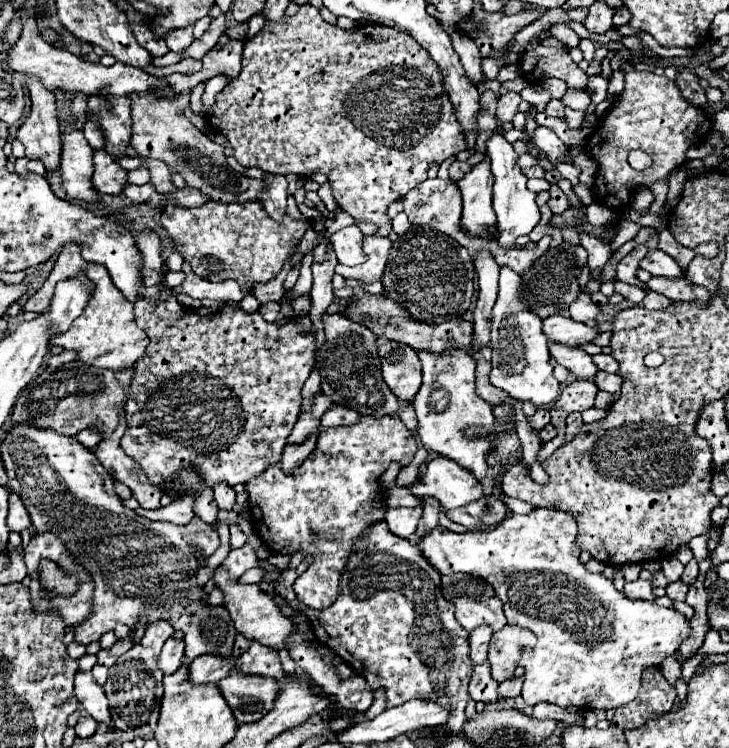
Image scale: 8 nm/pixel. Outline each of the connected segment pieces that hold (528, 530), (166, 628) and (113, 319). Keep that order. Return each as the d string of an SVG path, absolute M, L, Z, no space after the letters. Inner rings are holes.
M537 508L531 514L513 514L489 534L467 532L455 534L445 528L433 528L417 546L425 560L445 576L465 572L487 580L505 606L511 626L521 626L537 636L537 646L525 650L521 666L525 668L523 700L529 706L539 702L557 704L561 708L619 708L631 702L641 686L641 674L649 666L661 666L667 656L679 652L679 646L691 634L689 620L673 608L661 608L645 600L629 600L617 592L613 582L603 574L591 574L579 562L579 546L575 546L577 522L563 510Z
M157 620L153 624L147 626L145 636L141 638L139 644L135 644L129 652L125 652L115 666L109 668L109 678L105 688L109 706L111 706L111 720L115 724L117 730L143 730L143 732L151 732L157 726L159 720L159 704L161 704L161 694L163 694L163 672L157 666L157 658L161 654L161 648L165 644L165 640L173 634L173 626L167 620ZM149 712L147 722L141 720L143 714Z
M69 242L63 246L61 254L57 256L57 262L45 280L43 288L29 298L29 302L23 307L26 312L47 312L49 302L53 298L53 290L58 281L77 276L79 272L85 272L85 276L95 284L95 290L89 298L89 306L83 310L83 314L73 320L71 328L67 332L59 332L51 336L51 344L61 346L65 350L75 350L79 354L79 360L95 366L95 368L109 368L109 370L125 370L129 366L135 366L137 360L143 358L145 348L149 344L147 334L137 326L133 302L129 302L121 290L115 288L109 272L101 264L91 264L81 258L81 248L75 242Z

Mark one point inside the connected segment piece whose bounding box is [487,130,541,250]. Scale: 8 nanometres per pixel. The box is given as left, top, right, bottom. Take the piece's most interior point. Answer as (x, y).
(517, 214)

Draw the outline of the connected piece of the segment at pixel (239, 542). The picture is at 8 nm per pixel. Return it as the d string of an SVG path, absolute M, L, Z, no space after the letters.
M236 524L229 526L230 546L232 549L240 548L246 544L247 536L240 530Z

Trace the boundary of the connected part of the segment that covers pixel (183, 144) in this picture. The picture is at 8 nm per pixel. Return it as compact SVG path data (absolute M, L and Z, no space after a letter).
M183 90L177 98L155 98L151 94L129 94L131 98L131 118L133 136L131 146L143 158L155 158L169 166L171 172L179 172L187 186L205 192L215 202L253 202L265 190L263 180L253 180L243 174L233 172L225 166L223 146L211 142L203 132L199 132L185 116L183 110L189 106L191 90Z

